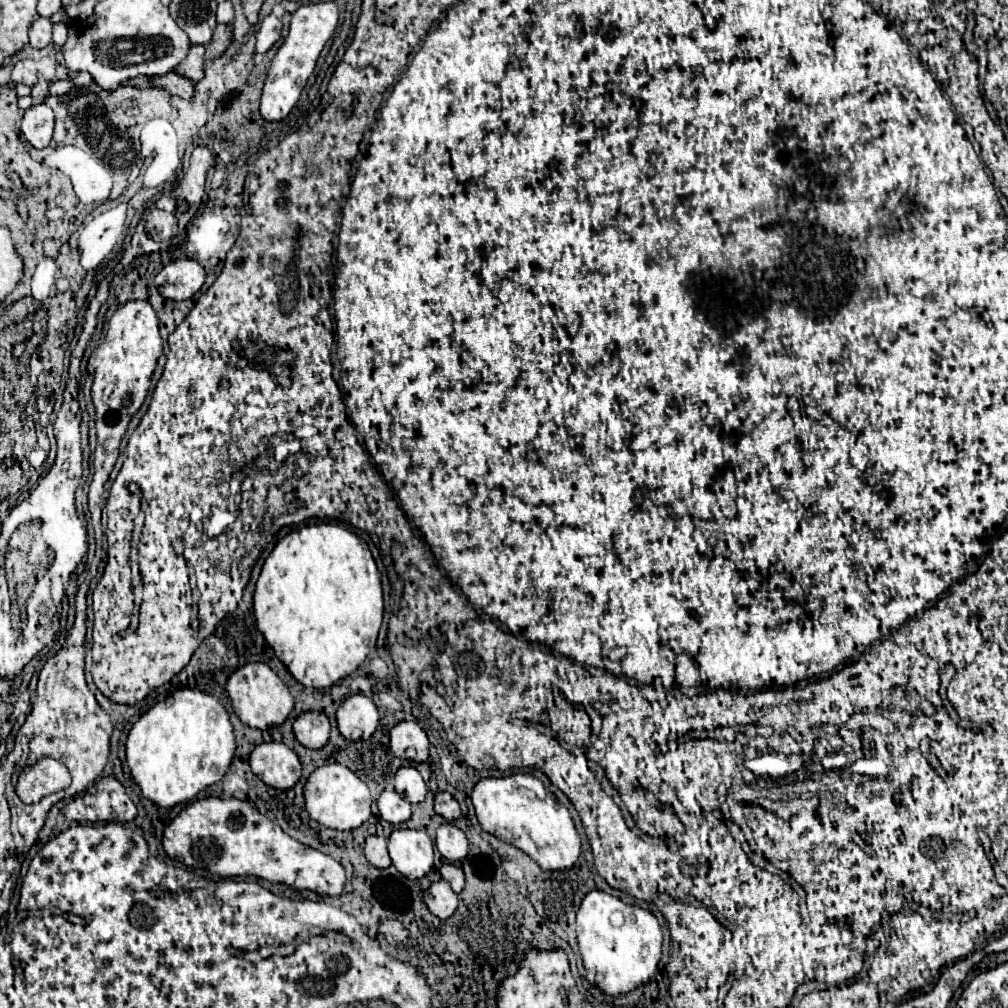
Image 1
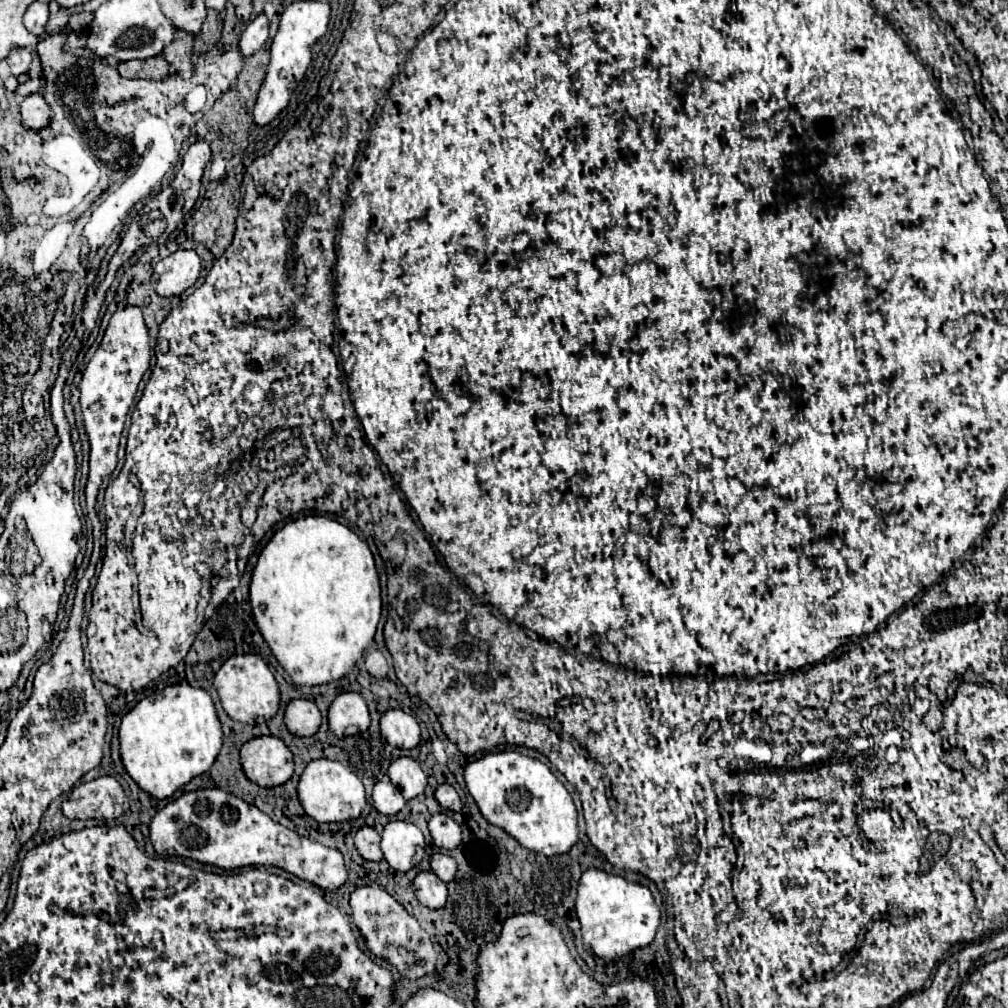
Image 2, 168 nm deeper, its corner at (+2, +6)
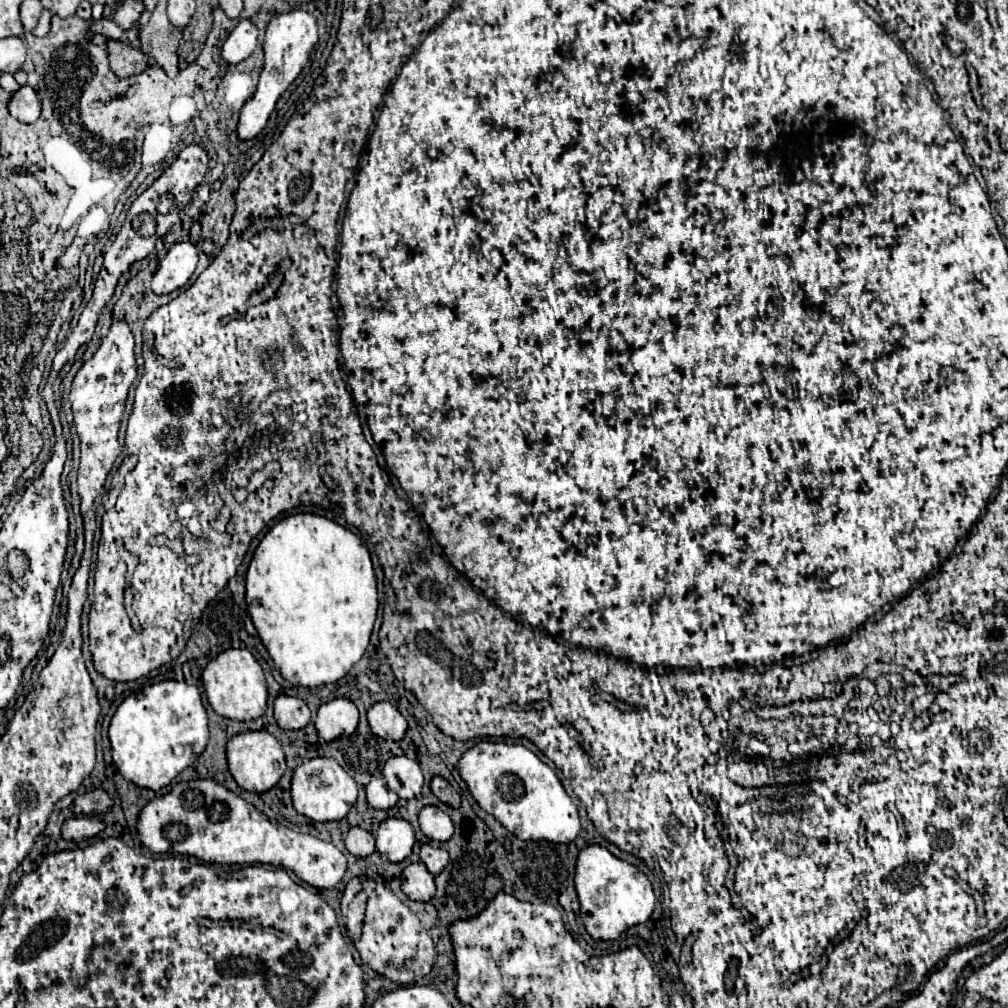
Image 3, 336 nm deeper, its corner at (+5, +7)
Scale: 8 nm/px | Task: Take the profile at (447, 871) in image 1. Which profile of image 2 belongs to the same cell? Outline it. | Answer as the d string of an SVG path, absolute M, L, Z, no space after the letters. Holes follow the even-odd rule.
M435 852L431 854L431 870L443 880L443 882L451 882L455 876L455 860L451 856L447 856L445 852Z

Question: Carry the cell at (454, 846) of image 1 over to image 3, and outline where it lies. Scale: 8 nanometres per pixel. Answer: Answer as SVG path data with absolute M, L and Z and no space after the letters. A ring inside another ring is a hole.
M424 807L420 811L420 829L428 839L438 843L444 843L454 835L452 819L438 807Z

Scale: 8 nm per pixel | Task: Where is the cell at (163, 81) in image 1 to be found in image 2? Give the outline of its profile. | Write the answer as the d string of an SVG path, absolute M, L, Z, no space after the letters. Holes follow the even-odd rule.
M163 56L147 58L147 60L131 60L131 62L119 62L119 74L123 78L149 78L149 80L161 80L169 74L169 64Z

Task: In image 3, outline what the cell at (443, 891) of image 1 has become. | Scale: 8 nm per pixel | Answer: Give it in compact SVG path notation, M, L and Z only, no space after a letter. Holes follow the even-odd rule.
M410 863L402 871L402 891L412 899L426 903L436 895L436 885L434 885L434 875L426 869L424 863Z

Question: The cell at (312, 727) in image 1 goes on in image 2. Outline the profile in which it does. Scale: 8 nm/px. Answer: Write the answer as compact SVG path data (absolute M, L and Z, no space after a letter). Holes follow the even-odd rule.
M291 700L285 708L285 726L295 736L313 736L319 730L321 714L311 700Z

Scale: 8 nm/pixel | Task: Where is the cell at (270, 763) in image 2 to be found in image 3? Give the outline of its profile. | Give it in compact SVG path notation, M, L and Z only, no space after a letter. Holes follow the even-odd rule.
M248 731L234 735L226 745L226 755L228 755L228 771L232 773L236 783L248 791L264 793L272 789L286 771L284 751L276 741L276 737L272 737L268 731Z

